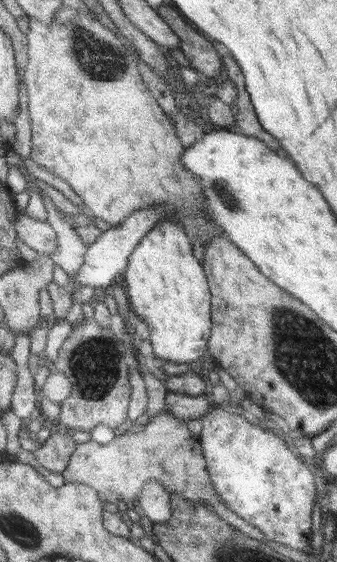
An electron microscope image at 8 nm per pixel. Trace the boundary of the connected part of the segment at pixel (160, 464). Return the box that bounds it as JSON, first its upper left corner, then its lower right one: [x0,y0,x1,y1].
[62,411,271,542]

